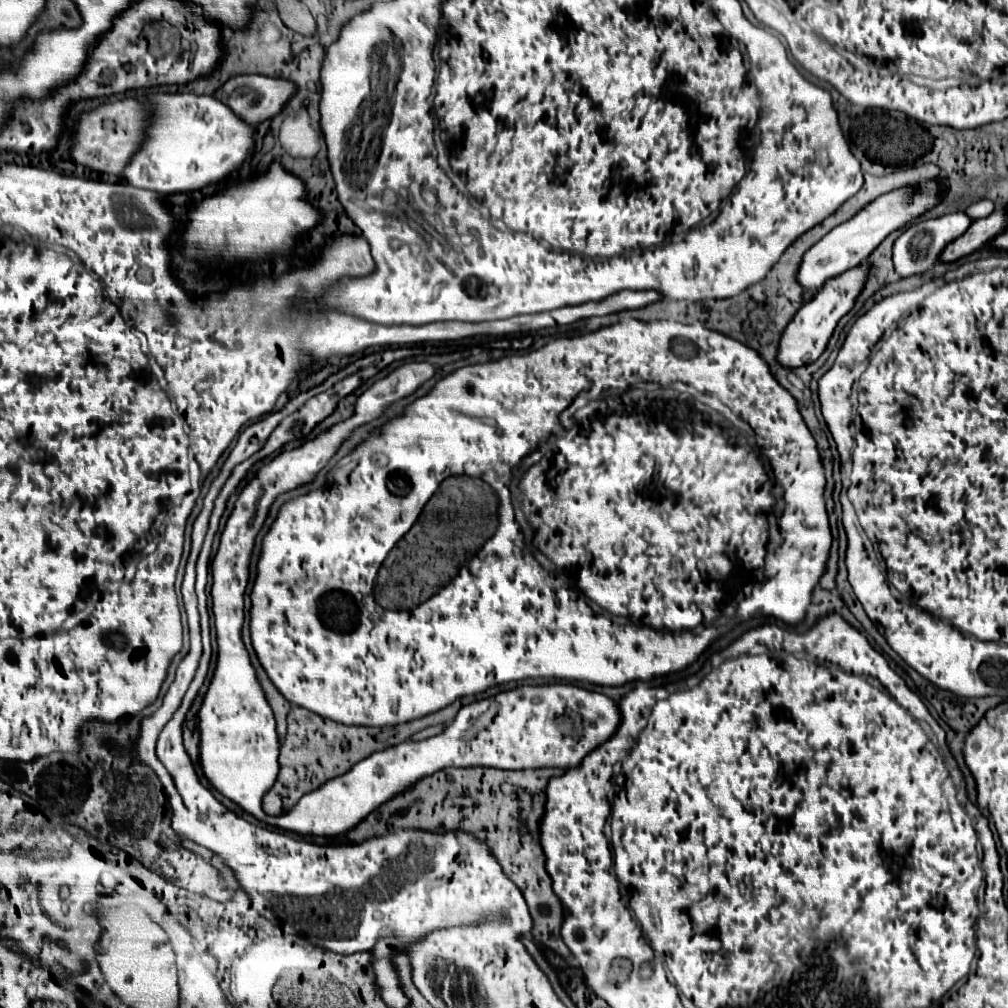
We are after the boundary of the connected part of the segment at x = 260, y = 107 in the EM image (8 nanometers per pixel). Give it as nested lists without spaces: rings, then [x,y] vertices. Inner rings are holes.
[[[240,75],[240,77],[230,79],[224,87],[220,87],[214,97],[224,99],[224,103],[234,113],[238,113],[244,121],[248,121],[252,125],[258,125],[258,123],[278,115],[296,93],[298,93],[298,85],[294,81],[290,81],[290,79],[262,77],[262,75]],[[242,89],[248,89],[248,93],[242,93]]]

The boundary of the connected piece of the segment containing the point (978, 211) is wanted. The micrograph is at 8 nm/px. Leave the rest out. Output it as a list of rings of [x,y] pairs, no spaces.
[[[982,199],[978,203],[972,203],[968,209],[966,209],[966,215],[976,221],[976,219],[982,219],[986,215],[990,215],[990,211],[994,211],[994,203],[988,201],[988,199]]]

